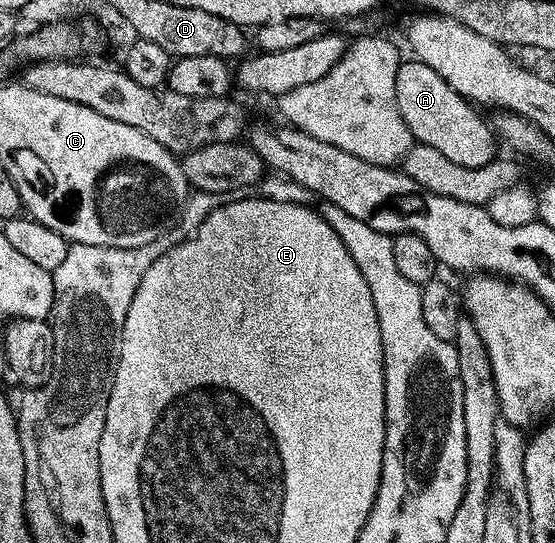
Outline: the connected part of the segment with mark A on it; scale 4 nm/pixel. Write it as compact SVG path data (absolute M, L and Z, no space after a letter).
M414 59L404 60L397 71L395 98L399 114L405 119L412 138L418 144L437 147L437 151L441 151L441 155L445 155L445 159L453 159L453 163L461 163L461 167L481 167L485 163L496 160L497 134L494 128L488 122L486 125L482 115L479 114L482 112L466 97L453 91L453 87L449 87L449 83L445 83L445 79L441 79L441 75L437 75L437 71L433 71L433 67Z

